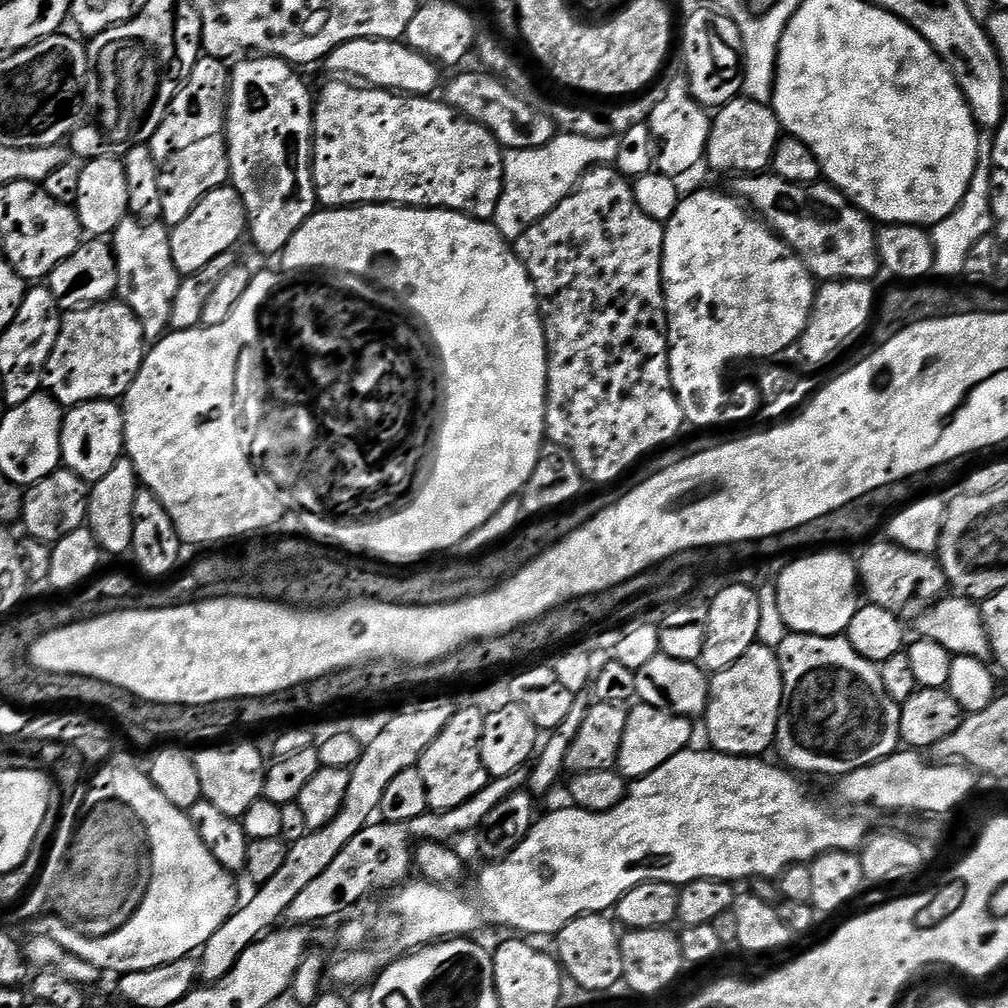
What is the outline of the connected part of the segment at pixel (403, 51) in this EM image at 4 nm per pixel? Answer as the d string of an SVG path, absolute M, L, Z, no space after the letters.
M351 40L338 46L328 55L326 67L336 72L332 74L339 74L344 78L355 78L365 85L385 88L387 92L398 92L405 96L431 97L435 93L432 91L436 87L437 91L442 84L441 69L436 61L414 51L407 42L398 40Z

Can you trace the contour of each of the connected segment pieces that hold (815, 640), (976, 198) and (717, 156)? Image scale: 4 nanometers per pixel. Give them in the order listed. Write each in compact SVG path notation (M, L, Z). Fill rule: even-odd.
M793 632L775 649L775 653L782 670L784 705L774 748L780 751L779 759L789 769L839 778L854 770L862 770L862 766L870 766L901 747L900 704L886 694L880 665L862 658L843 635L807 636Z
M988 130L981 131L980 145L978 146L978 166L976 173L972 179L971 186L966 190L964 201L954 210L954 214L950 214L946 218L942 218L942 222L931 225L930 235L932 245L934 246L935 256L935 275L940 278L948 278L944 276L961 276L965 275L964 267L966 266L966 258L970 258L970 250L974 250L974 246L978 246L978 242L984 236L989 235L994 228L994 217L992 215L992 141L993 133Z
M737 98L712 116L712 129L706 153L707 167L731 174L760 174L771 165L772 155L782 139L782 129L775 112L766 104Z

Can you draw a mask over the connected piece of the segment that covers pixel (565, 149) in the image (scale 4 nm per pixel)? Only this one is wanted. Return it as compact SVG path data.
M560 132L546 146L504 152L504 181L498 198L498 210L494 217L496 228L504 239L514 242L534 222L546 218L575 190L588 169L597 166L615 165L618 158L618 139L615 135L606 138L581 138L579 134Z

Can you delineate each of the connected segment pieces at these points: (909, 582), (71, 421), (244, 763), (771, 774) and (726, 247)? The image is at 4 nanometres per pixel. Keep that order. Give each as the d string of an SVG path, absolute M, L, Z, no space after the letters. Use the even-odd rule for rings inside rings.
M891 542L883 543L869 543L869 548L858 556L858 580L863 595L867 603L882 606L882 610L890 610L895 616L915 618L945 595L948 579L940 568L939 559L923 552L911 552Z
M91 400L65 411L60 435L60 458L69 472L78 474L83 480L95 482L103 478L124 455L124 414L119 403Z
M252 744L220 747L224 746L201 747L192 757L194 767L198 769L198 782L202 782L202 797L214 802L215 808L222 810L222 814L243 818L246 810L250 810L250 806L264 795L266 759Z
M685 750L674 754L674 758L670 758L670 762L662 762L662 766L658 766L658 770L646 774L641 780L631 781L628 786L628 793L624 795L624 800L618 802L618 806L614 806L614 810L591 812L575 806L567 806L568 808L560 808L557 812L550 813L549 816L542 817L541 815L532 825L532 829L529 830L525 840L513 850L510 856L495 862L485 863L485 868L480 872L480 900L484 903L485 910L492 915L493 922L501 924L504 928L513 928L516 931L513 933L523 934L528 938L536 938L532 936L552 938L562 930L562 926L566 926L566 922L574 922L574 918L604 914L615 909L616 903L626 893L634 890L634 886L642 886L648 880L666 882L677 886L683 886L695 880L775 881L790 866L808 864L818 859L824 852L856 852L863 849L866 843L863 822L855 820L852 816L835 816L830 809L823 808L814 797L807 796L804 793L803 786L795 780L797 777L787 767L781 766L779 763L776 763L777 765L771 764L768 758L727 756L724 752L715 750L707 750L708 752L692 751Z
M727 191L724 192L692 192L689 196L687 193L681 199L678 210L674 210L672 217L664 224L662 254L664 305L668 311L668 361L672 385L684 411L685 421L689 425L697 424L700 428L713 429L720 426L720 400L724 400L720 392L720 368L724 368L724 360L732 360L732 356L764 356L764 352L772 352L779 357L806 330L818 291L817 281L792 247L785 240L781 240L763 220L753 215L739 199L733 198Z

